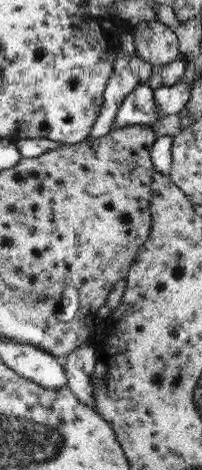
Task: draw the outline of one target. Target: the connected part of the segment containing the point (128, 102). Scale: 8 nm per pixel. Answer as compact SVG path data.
M147 83L139 84L123 98L121 105L117 107L111 130L137 124L151 127L158 119L161 119L161 116L155 108L153 90Z

